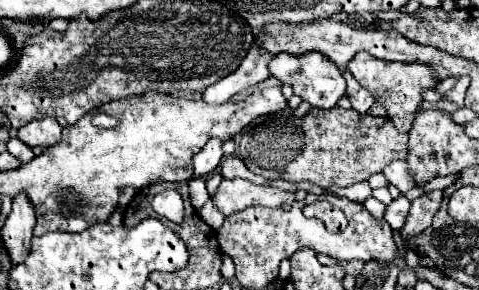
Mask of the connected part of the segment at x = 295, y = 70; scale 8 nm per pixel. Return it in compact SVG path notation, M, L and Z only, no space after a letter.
M281 52L271 60L269 70L271 70L271 76L275 76L281 84L291 84L293 92L297 96L301 96L301 100L305 100L317 108L333 108L333 106L337 106L339 98L343 98L347 94L347 84L345 84L345 78L341 76L339 68L327 56L317 54L317 52L309 52L303 56Z

